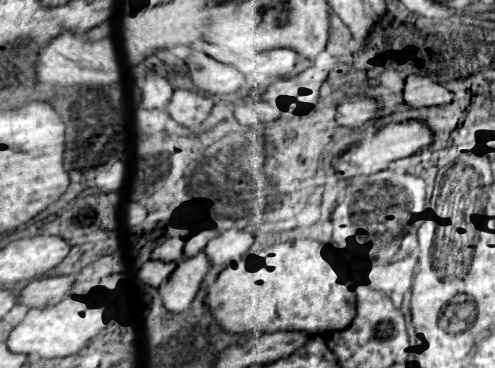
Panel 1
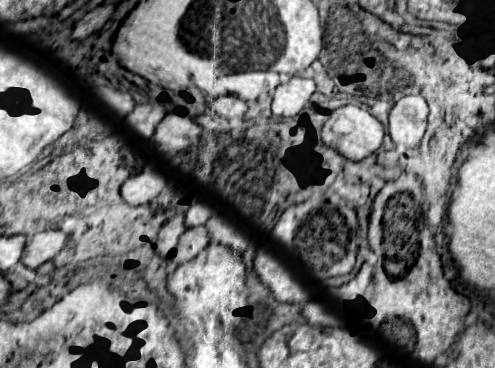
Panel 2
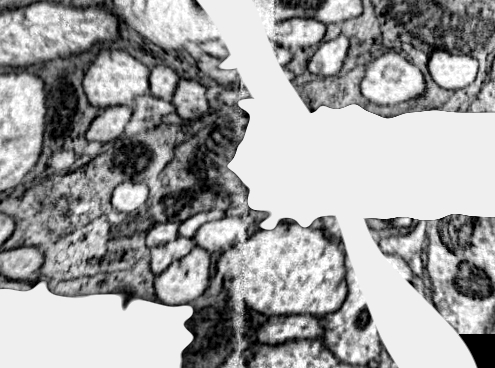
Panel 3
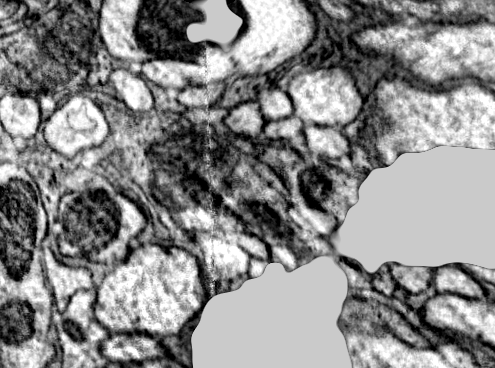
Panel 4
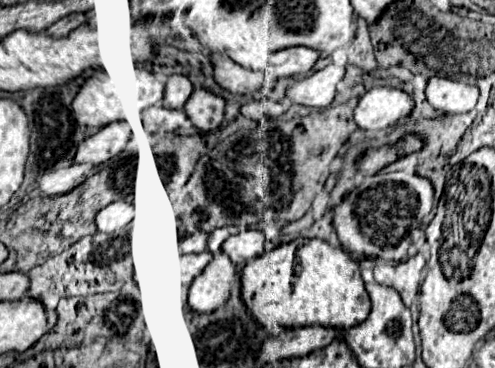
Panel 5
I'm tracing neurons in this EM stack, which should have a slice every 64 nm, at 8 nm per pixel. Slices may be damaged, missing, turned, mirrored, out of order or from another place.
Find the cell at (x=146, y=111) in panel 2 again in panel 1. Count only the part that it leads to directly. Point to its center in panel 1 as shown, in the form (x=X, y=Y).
(x=156, y=90)

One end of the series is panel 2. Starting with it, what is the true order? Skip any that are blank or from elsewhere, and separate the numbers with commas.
2, 4, 3, 5, 1

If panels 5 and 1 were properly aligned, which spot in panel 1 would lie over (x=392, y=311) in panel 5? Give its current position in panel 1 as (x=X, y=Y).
(x=385, y=310)

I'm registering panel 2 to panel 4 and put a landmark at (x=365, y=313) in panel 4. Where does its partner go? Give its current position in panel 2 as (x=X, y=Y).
(x=75, y=291)

